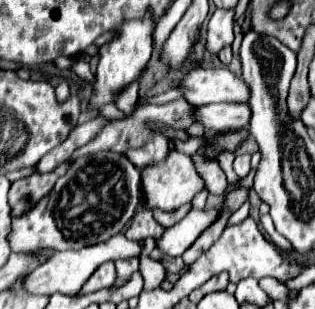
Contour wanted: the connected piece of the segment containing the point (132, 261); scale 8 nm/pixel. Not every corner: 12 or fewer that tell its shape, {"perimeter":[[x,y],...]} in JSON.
{"perimeter":[[140,257],[116,261],[116,283],[122,285],[138,269]]}

